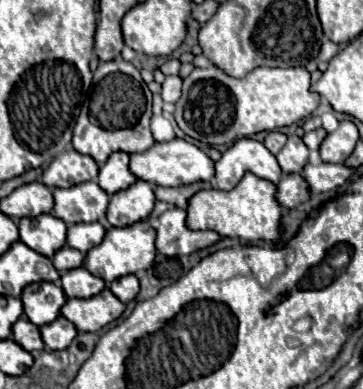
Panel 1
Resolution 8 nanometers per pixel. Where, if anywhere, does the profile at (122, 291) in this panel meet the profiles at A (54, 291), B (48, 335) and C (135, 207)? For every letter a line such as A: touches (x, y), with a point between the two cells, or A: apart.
A: apart
B: apart
C: apart

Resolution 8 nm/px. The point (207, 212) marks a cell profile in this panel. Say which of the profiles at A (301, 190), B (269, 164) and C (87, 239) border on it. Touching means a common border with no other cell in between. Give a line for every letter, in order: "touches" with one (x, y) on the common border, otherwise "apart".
A: touches (276, 200)
B: touches (240, 180)
C: apart

